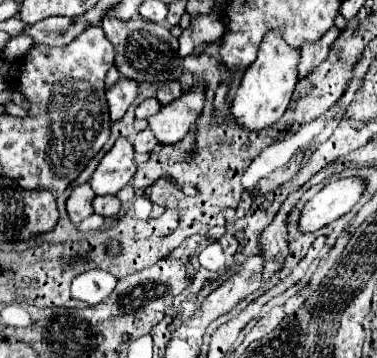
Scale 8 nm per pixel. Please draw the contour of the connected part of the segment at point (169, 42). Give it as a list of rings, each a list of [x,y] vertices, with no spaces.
[[[110,16],[102,18],[102,28],[106,38],[114,44],[116,50],[116,68],[118,72],[134,80],[138,84],[148,82],[148,84],[166,84],[174,80],[176,66],[180,66],[180,54],[178,54],[178,40],[168,32],[168,28],[160,24],[146,22],[142,18],[132,18],[132,20],[116,20]]]

